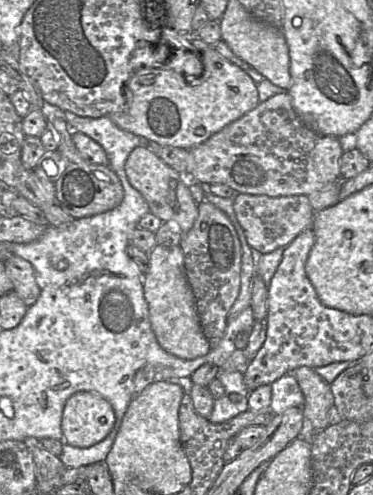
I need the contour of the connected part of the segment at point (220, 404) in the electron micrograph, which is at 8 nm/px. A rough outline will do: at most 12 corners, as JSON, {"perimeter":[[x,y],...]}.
{"perimeter":[[238,371],[216,376],[225,389],[209,416],[223,423],[249,410],[250,390]]}

